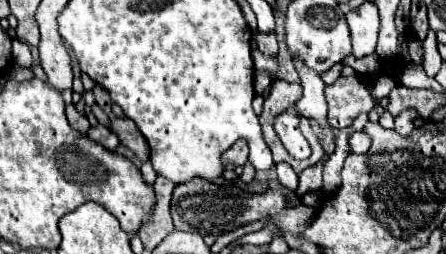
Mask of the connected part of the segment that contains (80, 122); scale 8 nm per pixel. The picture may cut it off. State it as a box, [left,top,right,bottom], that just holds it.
[67,104,89,134]

